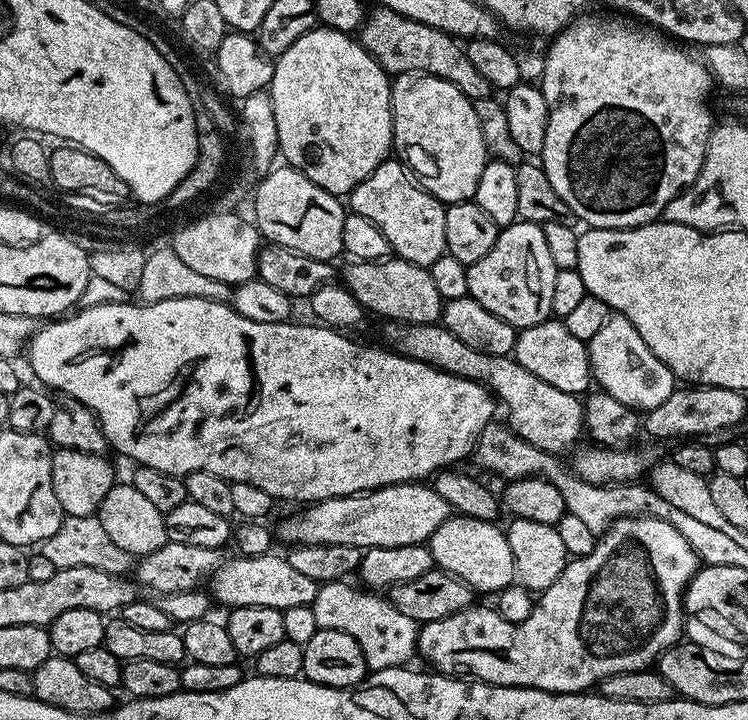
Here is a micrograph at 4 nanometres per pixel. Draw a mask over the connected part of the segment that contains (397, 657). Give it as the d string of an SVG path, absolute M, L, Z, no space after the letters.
M347 579L331 580L328 584L319 585L316 589L316 597L310 605L314 610L314 622L318 622L320 628L326 630L342 630L342 634L350 634L354 642L358 642L358 647L362 649L362 658L366 658L366 666L369 673L381 672L387 668L403 668L409 663L408 659L417 655L416 637L418 635L418 625L414 618L406 618L406 614L398 611L398 606L392 604L391 599L375 594L370 590L363 590L361 587L355 588L348 584Z

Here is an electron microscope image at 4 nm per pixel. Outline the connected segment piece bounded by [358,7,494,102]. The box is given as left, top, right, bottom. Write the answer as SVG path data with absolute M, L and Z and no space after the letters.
M377 7L376 12L367 13L364 26L358 33L358 39L364 49L379 62L380 67L393 77L407 72L422 72L426 76L437 76L462 90L469 100L486 99L493 95L491 84L474 70L467 51L461 41L447 32L438 30L434 26L426 26L414 18L406 18L389 8Z

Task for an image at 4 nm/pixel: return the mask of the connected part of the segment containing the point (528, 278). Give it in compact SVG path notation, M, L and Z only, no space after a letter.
M517 222L508 228L501 228L490 254L486 258L478 258L478 262L467 265L468 295L482 302L490 314L510 322L519 330L529 328L552 316L552 303L554 302L554 278L557 266L554 258L550 258L550 250L546 246L544 229L536 222Z

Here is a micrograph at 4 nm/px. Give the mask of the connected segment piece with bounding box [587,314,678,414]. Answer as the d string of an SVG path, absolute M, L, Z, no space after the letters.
M612 315L610 322L606 322L606 326L602 326L602 330L587 341L587 346L592 378L599 391L610 394L628 407L655 413L678 387L676 375L651 352L646 342L642 342L642 334L638 334L625 316Z

